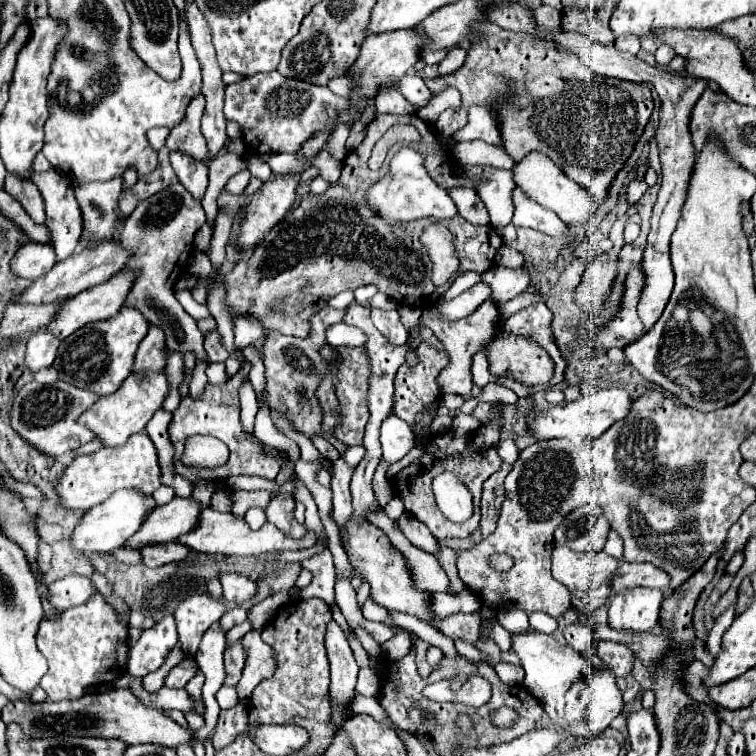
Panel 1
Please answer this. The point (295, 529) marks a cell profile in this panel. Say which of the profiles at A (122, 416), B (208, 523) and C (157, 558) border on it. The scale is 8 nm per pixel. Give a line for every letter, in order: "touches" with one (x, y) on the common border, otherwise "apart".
A: apart
B: touches (283, 532)
C: apart

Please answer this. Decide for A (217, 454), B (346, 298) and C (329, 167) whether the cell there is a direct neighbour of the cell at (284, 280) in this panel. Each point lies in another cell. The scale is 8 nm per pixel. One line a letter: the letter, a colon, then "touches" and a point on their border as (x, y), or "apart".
A: apart
B: touches (337, 293)
C: touches (339, 175)

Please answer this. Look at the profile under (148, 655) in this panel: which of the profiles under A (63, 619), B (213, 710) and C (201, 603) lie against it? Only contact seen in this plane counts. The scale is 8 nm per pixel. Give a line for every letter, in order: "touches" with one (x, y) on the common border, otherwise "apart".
A: touches (127, 659)
B: apart
C: touches (176, 627)

